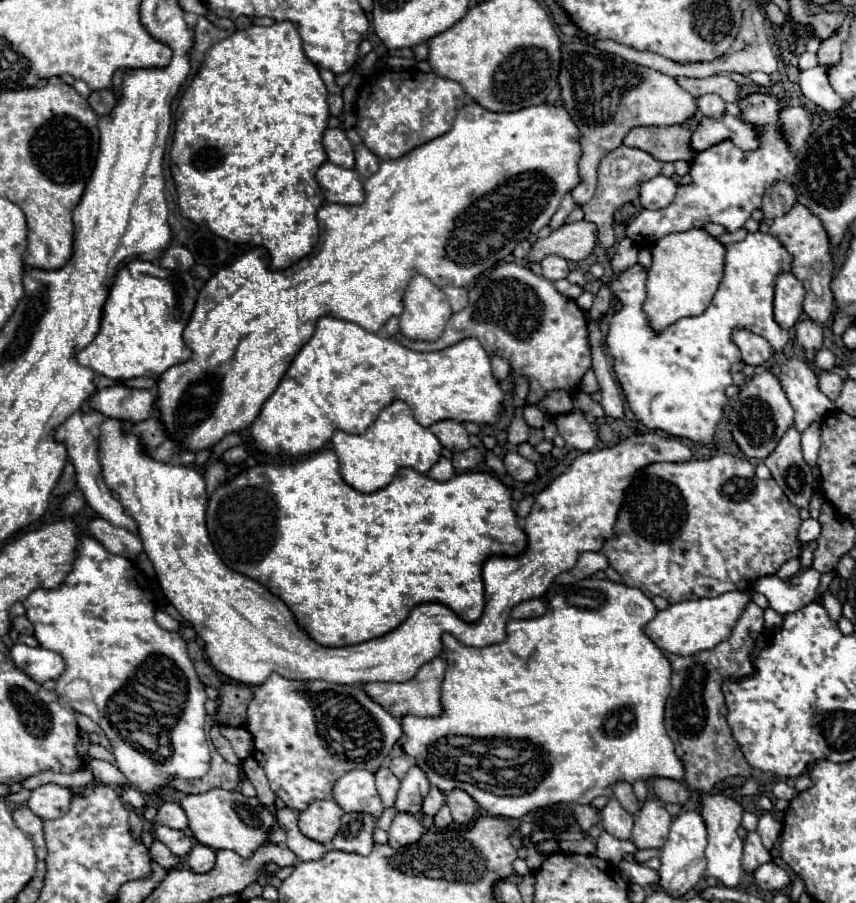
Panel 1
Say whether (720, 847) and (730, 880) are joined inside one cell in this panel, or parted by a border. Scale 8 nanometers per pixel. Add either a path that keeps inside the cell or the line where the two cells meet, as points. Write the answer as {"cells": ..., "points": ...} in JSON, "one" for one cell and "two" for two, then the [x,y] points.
{"cells":"one","points":[[728,874]]}

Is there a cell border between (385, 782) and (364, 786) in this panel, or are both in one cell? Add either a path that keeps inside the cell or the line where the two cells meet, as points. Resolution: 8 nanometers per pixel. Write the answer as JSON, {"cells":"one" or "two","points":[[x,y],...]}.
{"cells":"two","points":[[375,772],[375,786],[378,790],[382,805],[385,808]]}

